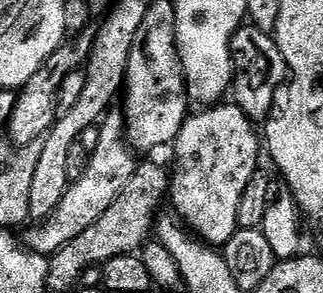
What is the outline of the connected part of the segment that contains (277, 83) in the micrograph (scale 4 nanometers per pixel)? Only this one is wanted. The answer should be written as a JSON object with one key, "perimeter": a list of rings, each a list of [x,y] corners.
{"perimeter":[[[244,24],[234,33],[230,55],[234,61],[233,101],[247,114],[251,122],[265,123],[275,113],[274,101],[278,98],[278,89],[281,86],[283,89],[288,82],[286,61],[274,42],[273,33]]]}

